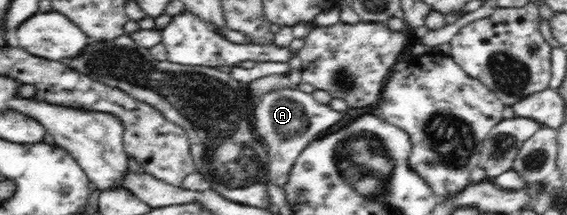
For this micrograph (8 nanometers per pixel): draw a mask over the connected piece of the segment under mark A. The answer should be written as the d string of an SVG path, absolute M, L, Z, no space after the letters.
M292 87L268 91L254 105L254 132L258 141L262 142L268 152L269 181L282 188L287 183L293 169L292 165L298 159L299 153L302 153L302 149L310 141L326 137L330 129L338 129L338 125L342 125L342 119L344 119L344 113L334 111L332 107L328 107L328 104L318 103L311 92L305 93Z

